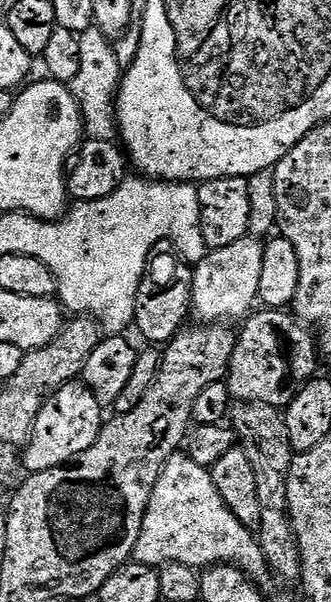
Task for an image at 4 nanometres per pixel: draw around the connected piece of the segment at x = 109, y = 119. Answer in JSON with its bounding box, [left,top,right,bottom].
[67,26,123,141]

